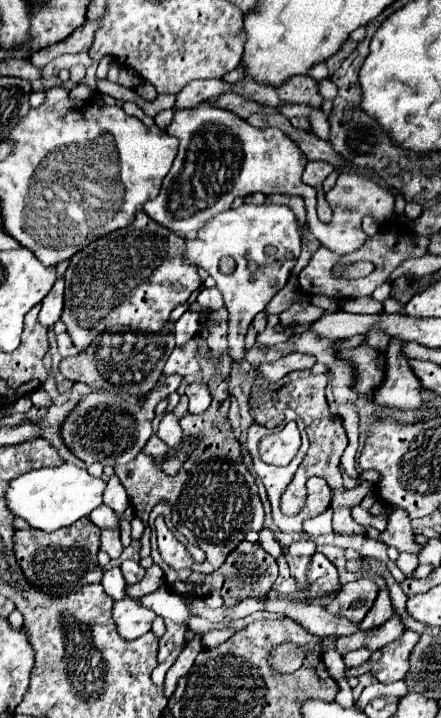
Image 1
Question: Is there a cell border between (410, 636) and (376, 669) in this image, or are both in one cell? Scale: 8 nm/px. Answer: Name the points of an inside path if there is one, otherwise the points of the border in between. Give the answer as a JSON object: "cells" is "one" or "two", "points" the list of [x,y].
{"cells":"one","points":[[389,665]]}

